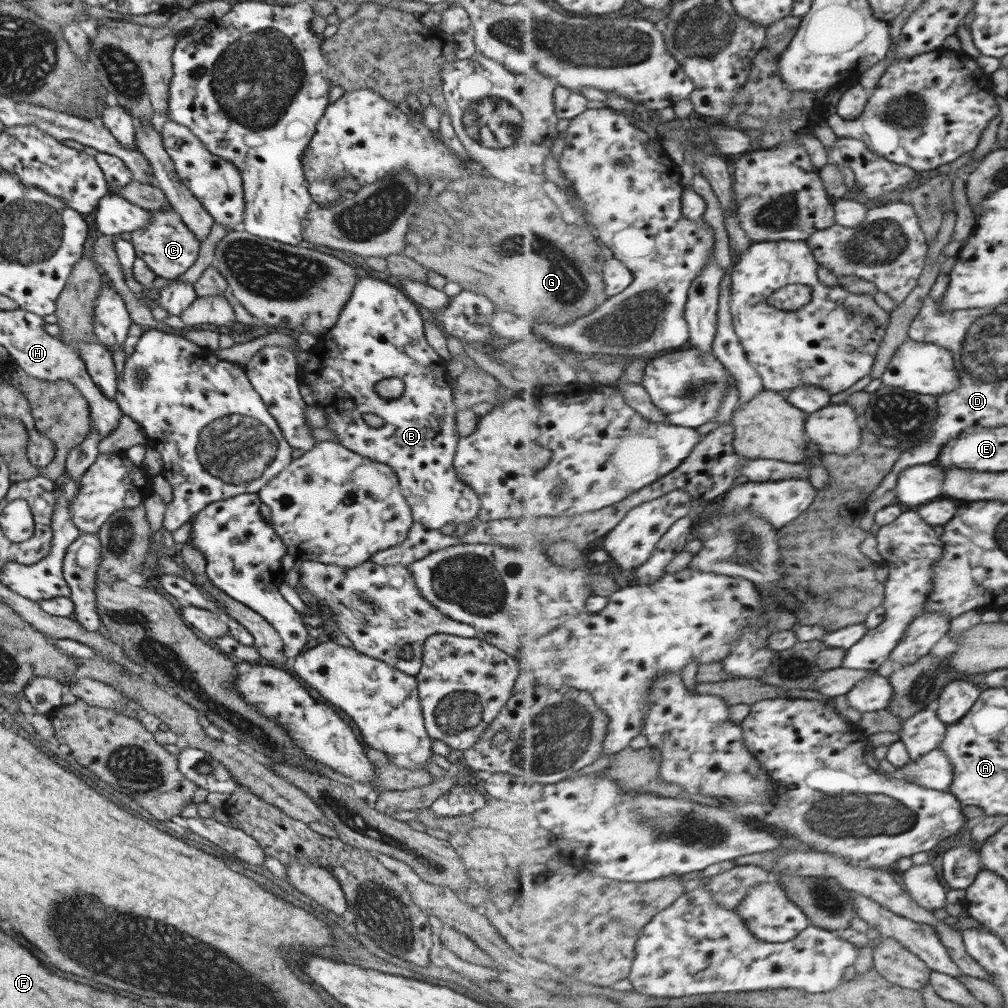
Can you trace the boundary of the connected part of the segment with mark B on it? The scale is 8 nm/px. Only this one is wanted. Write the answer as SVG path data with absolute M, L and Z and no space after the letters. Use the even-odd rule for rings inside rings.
M369 276L357 280L335 324L307 350L307 362L297 368L296 381L299 387L301 384L309 386L315 407L324 413L327 424L325 428L333 431L336 437L335 444L355 452L357 456L391 467L413 522L438 530L448 524L457 526L477 521L480 502L475 491L456 477L452 465L459 436L455 431L454 417L457 409L454 394L446 382L446 367L449 364L427 345L421 318L420 310L393 282ZM393 377L403 382L403 396L391 400L379 398L373 387L383 378ZM367 413L381 418L383 424L377 428L369 427L361 418Z

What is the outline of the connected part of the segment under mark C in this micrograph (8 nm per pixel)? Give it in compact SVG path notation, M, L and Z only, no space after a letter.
M157 209L149 213L148 223L129 233L134 256L140 258L155 277L173 280L195 262L200 242L173 209Z

